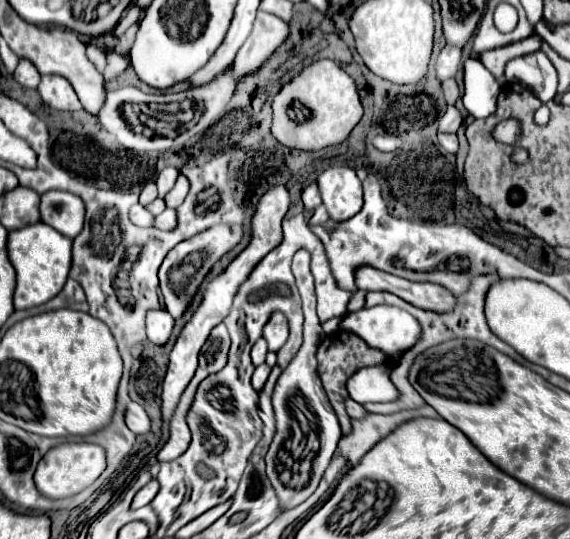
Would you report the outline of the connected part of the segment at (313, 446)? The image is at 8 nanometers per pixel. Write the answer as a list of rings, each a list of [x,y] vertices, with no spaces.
[[[306,251],[295,253],[292,272],[304,305],[304,317],[306,317],[304,343],[276,381],[276,387],[272,393],[272,405],[276,413],[276,435],[266,453],[266,475],[280,499],[282,509],[292,509],[300,505],[316,491],[342,437],[338,417],[316,373],[316,349],[326,335],[316,317],[316,295],[314,295],[314,281],[310,271],[310,253]]]

